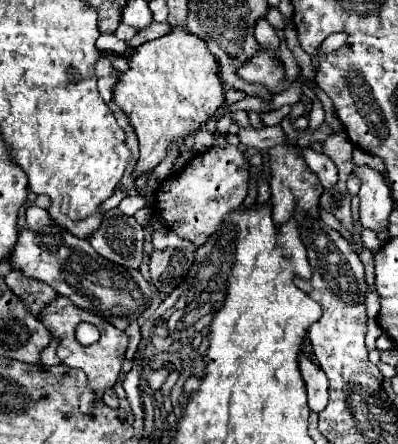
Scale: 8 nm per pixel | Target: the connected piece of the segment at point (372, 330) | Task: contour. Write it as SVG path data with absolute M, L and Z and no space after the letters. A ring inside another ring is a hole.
M368 319L365 343L369 350L373 350L376 348L376 340L382 334L381 332L382 332L382 328L378 324L377 320Z

